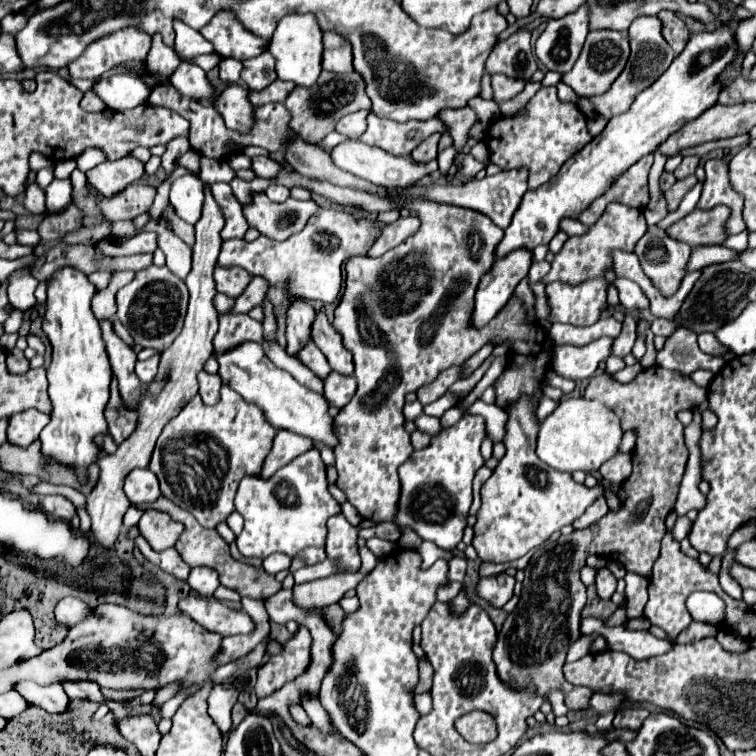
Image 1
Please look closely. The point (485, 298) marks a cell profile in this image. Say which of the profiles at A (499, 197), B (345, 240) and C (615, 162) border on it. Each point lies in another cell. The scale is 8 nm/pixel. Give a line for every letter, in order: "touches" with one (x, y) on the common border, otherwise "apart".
A: apart
B: apart
C: touches (513, 251)

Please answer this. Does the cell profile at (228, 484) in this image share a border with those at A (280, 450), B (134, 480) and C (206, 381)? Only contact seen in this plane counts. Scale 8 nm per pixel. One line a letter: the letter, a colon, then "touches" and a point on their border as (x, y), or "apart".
A: touches (267, 453)
B: touches (157, 478)
C: touches (211, 404)

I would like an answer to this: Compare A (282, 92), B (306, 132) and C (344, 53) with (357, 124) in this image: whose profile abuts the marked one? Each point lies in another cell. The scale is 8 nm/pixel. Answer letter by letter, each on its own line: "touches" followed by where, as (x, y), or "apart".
A: apart
B: touches (349, 113)
C: apart

